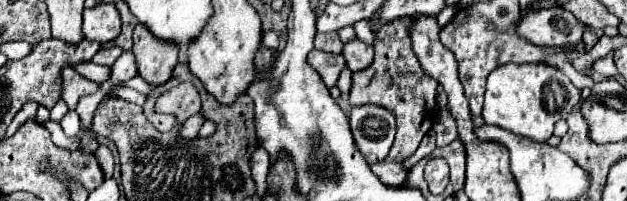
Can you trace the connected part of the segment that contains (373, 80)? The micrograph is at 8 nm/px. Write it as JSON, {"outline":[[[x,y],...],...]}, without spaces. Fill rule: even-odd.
{"outline":[[[400,17],[388,21],[374,33],[374,61],[370,67],[354,73],[352,77],[352,91],[350,91],[350,105],[380,105],[390,109],[396,117],[396,139],[388,153],[388,157],[380,163],[372,165],[372,171],[378,179],[386,185],[404,185],[408,179],[408,169],[404,167],[404,159],[408,159],[420,145],[422,137],[430,131],[436,115],[436,87],[438,83],[432,77],[426,77],[420,69],[420,63],[412,51],[410,41],[410,27],[414,25],[414,17]]]}

